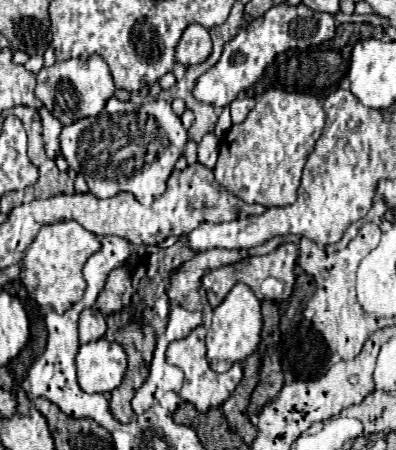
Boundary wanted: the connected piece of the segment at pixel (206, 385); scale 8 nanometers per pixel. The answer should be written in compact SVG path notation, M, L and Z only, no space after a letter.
M200 325L196 327L188 337L184 339L178 339L178 341L172 341L168 345L168 351L166 351L166 361L170 365L176 365L184 371L186 379L184 379L184 385L182 385L182 391L180 391L180 397L188 403L192 403L198 411L206 413L210 407L220 407L230 395L232 391L236 389L236 385L240 383L242 379L242 365L236 363L230 371L226 373L214 373L210 367L208 367L208 361L206 361L206 347L204 347L204 337L206 337L206 327Z

